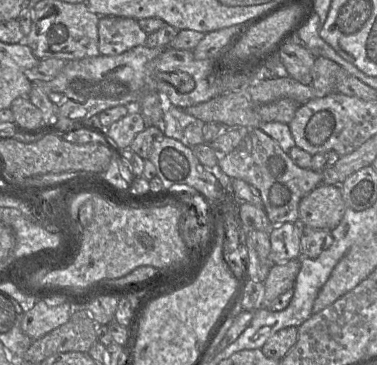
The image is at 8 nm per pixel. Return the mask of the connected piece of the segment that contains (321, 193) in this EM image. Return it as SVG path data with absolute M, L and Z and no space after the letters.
M320 185L301 199L298 223L314 229L333 230L345 210L340 185Z

